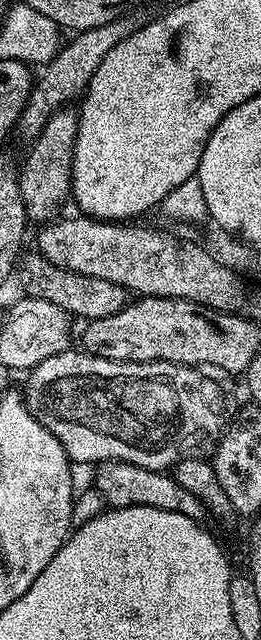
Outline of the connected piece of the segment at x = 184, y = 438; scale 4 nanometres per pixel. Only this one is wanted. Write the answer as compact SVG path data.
M84 351L73 352L43 359L43 363L28 370L29 378L23 388L26 405L35 419L63 443L70 462L126 461L139 467L169 471L178 461L196 454L204 441L212 442L222 432L221 389L208 377L208 372L166 361L112 361Z

